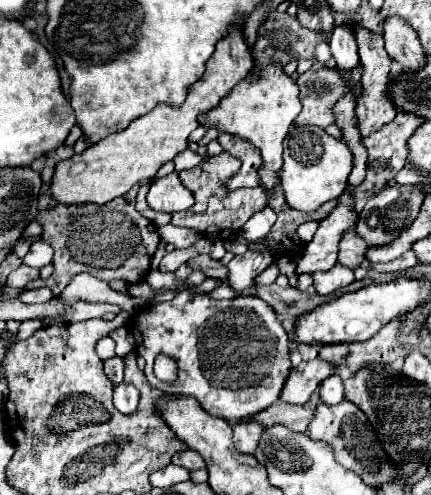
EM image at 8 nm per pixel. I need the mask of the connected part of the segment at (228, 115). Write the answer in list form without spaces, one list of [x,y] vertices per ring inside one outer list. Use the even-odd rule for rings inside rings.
[[[270,63],[250,71],[234,89],[208,113],[198,117],[198,125],[204,129],[216,129],[218,133],[230,131],[230,135],[240,137],[260,149],[264,165],[260,169],[262,185],[272,191],[280,187],[278,171],[282,167],[282,141],[288,135],[290,125],[296,121],[302,103],[298,99],[296,81],[284,73],[282,63]]]

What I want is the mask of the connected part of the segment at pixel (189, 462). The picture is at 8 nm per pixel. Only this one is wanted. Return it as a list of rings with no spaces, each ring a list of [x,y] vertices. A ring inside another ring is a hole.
[[[190,449],[176,453],[176,455],[172,457],[172,463],[174,463],[174,465],[180,465],[180,467],[184,467],[184,469],[188,469],[188,471],[196,471],[196,469],[204,469],[204,467],[206,467],[204,459],[202,459],[196,451],[190,451]]]

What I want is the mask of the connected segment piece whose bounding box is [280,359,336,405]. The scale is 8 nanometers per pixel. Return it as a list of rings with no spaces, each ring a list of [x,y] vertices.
[[[316,359],[316,361],[302,361],[298,367],[290,371],[290,377],[282,389],[280,401],[302,405],[310,399],[310,395],[316,391],[316,387],[322,383],[322,379],[328,379],[334,375],[336,367],[330,361]]]

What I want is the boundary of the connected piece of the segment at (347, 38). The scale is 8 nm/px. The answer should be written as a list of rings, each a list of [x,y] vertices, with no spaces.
[[[342,23],[334,27],[332,39],[330,39],[330,49],[332,57],[338,61],[340,71],[350,71],[358,65],[358,45],[356,45],[356,35],[354,35],[354,25],[352,23]]]

